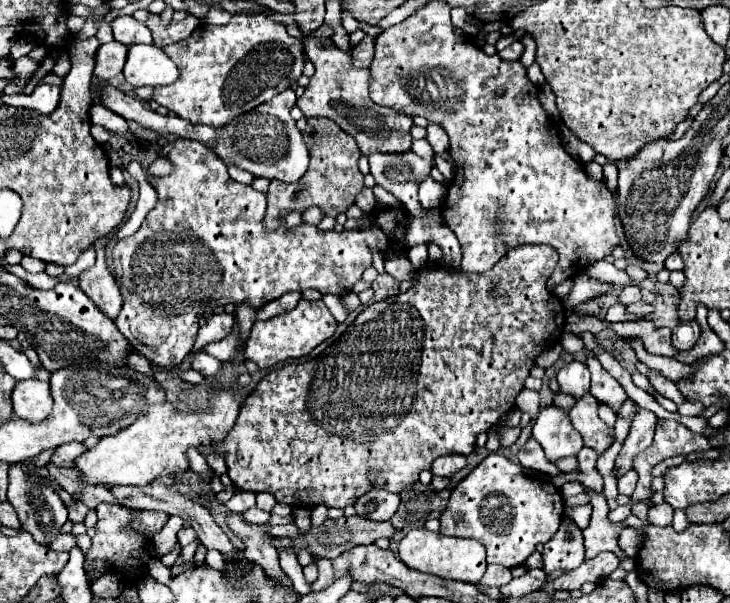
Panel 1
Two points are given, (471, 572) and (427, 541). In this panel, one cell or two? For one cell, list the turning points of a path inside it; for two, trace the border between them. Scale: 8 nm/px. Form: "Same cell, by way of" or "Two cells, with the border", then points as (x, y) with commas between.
Same cell, by way of (440, 565)

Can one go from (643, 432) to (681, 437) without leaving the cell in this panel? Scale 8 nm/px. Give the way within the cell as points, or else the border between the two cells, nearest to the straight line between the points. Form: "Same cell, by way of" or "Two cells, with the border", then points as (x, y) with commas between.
Two cells, with the border (633, 469), (633, 460), (635, 459), (635, 456), (637, 456), (637, 454), (640, 454), (643, 450), (646, 450), (653, 443), (654, 431), (658, 419)

